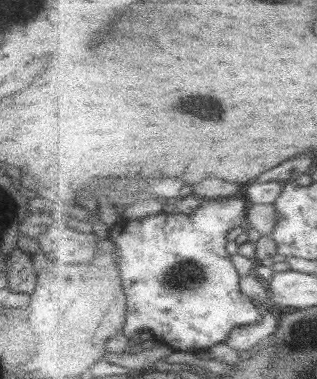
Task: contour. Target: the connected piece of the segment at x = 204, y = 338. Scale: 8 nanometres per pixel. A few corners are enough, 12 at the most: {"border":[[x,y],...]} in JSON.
{"border":[[243,195],[112,226],[128,337],[197,354],[264,319]]}

